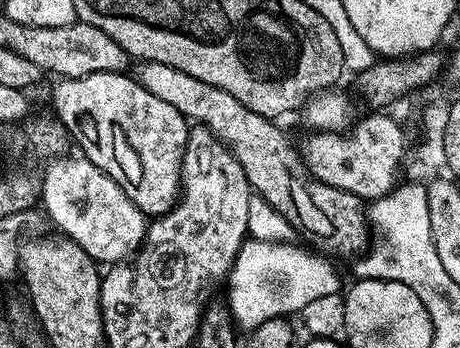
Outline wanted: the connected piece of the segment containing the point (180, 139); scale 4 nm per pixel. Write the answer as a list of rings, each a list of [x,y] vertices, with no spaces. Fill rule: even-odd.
[[[100,70],[94,74],[87,76],[79,76],[78,78],[61,78],[53,86],[53,106],[57,109],[56,117],[62,126],[65,127],[70,139],[77,138],[77,142],[81,145],[80,153],[91,164],[95,164],[95,168],[102,170],[104,174],[109,174],[119,184],[119,188],[123,193],[138,206],[142,214],[146,216],[160,216],[168,213],[176,206],[181,192],[181,161],[183,160],[183,152],[185,145],[189,139],[190,123],[175,108],[171,108],[171,104],[167,104],[167,100],[159,100],[159,96],[155,96],[151,92],[147,92],[147,88],[143,88],[136,77],[130,76],[128,73],[118,72],[116,70]]]

